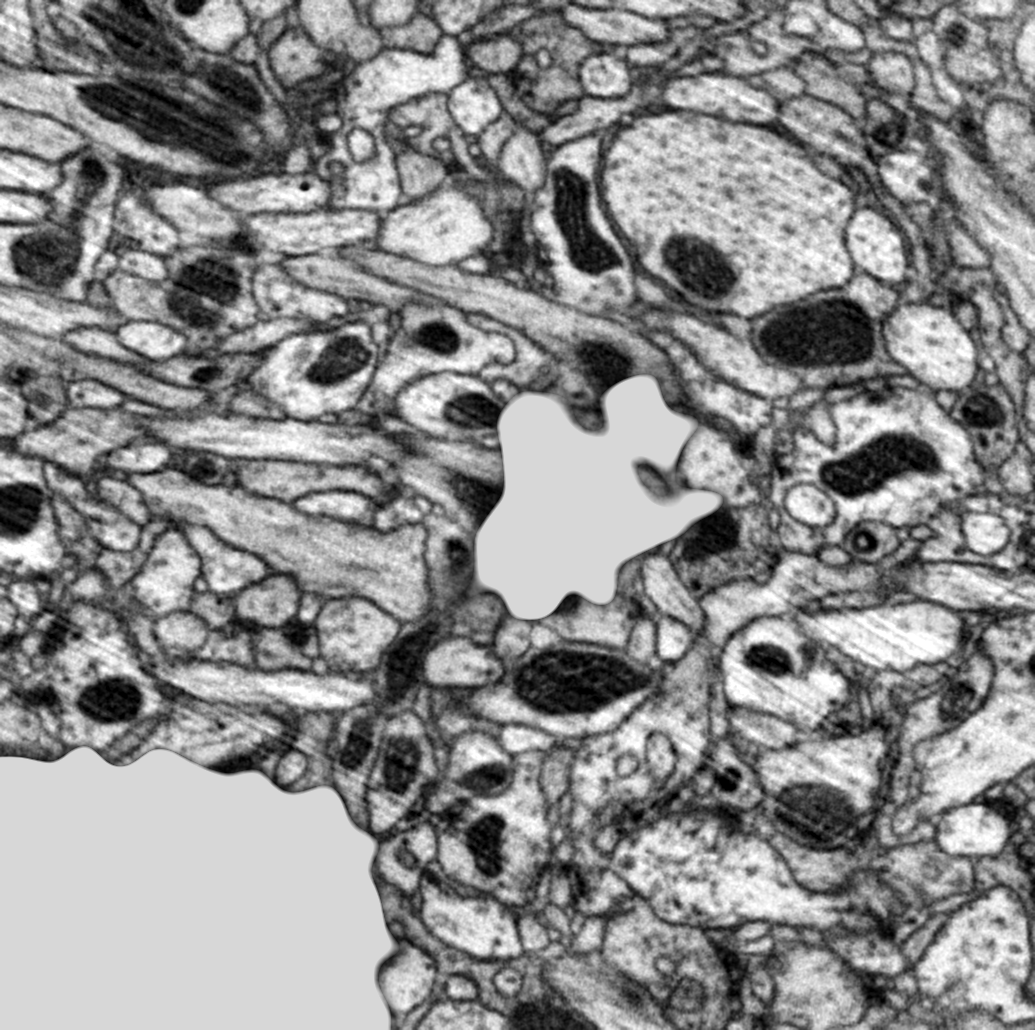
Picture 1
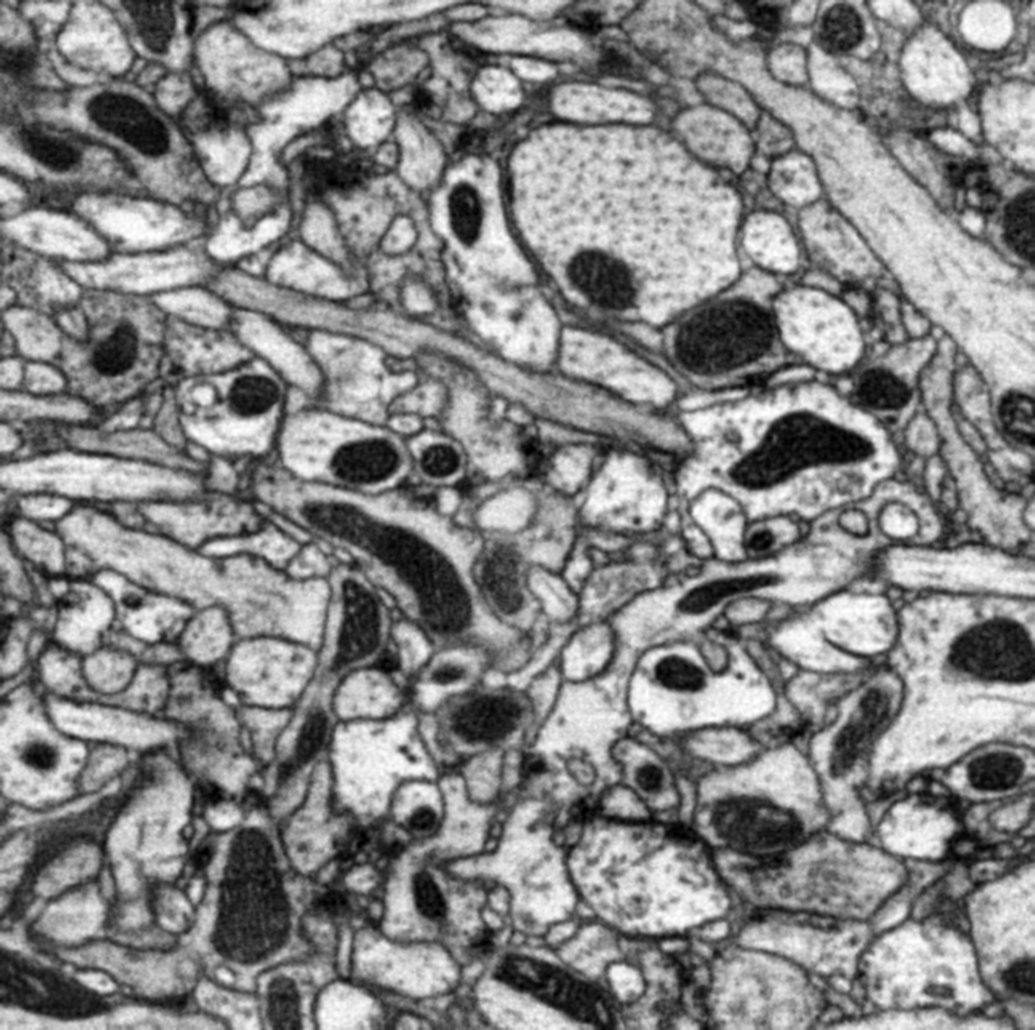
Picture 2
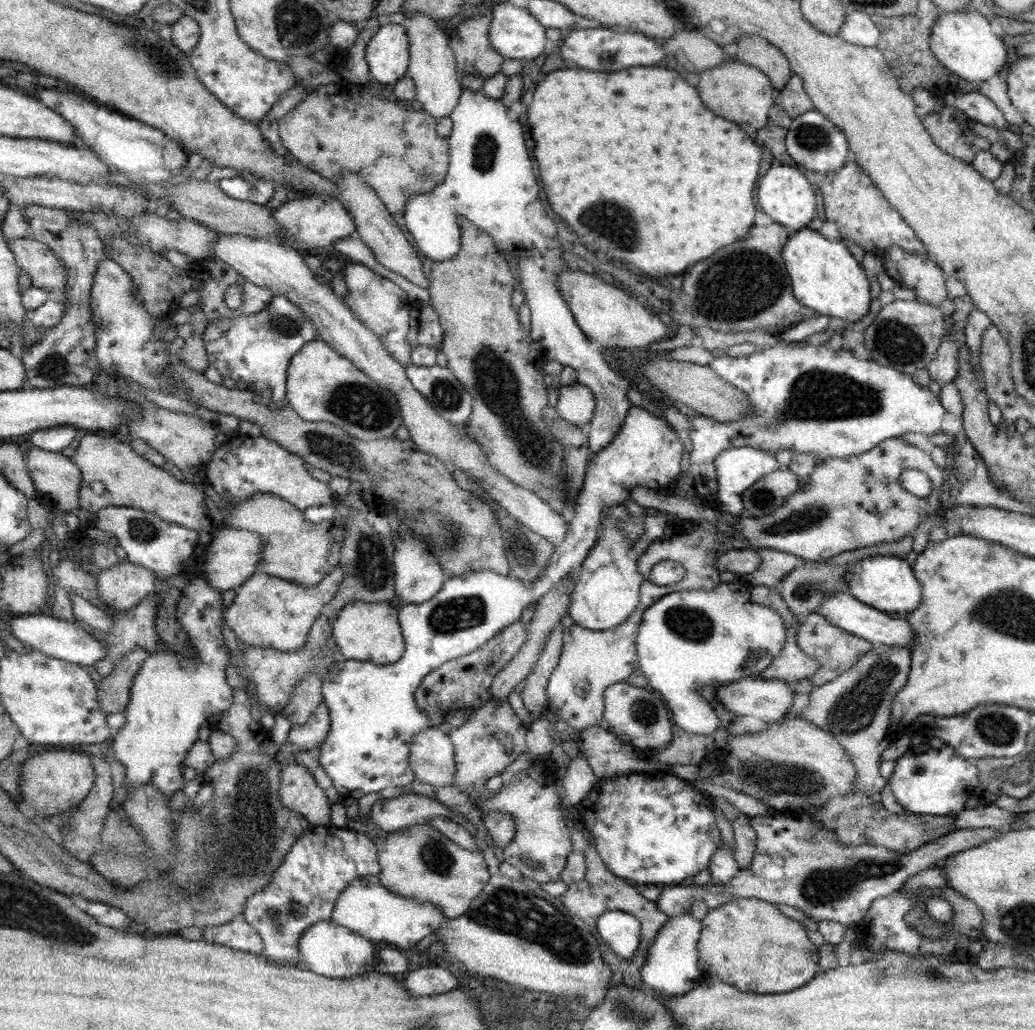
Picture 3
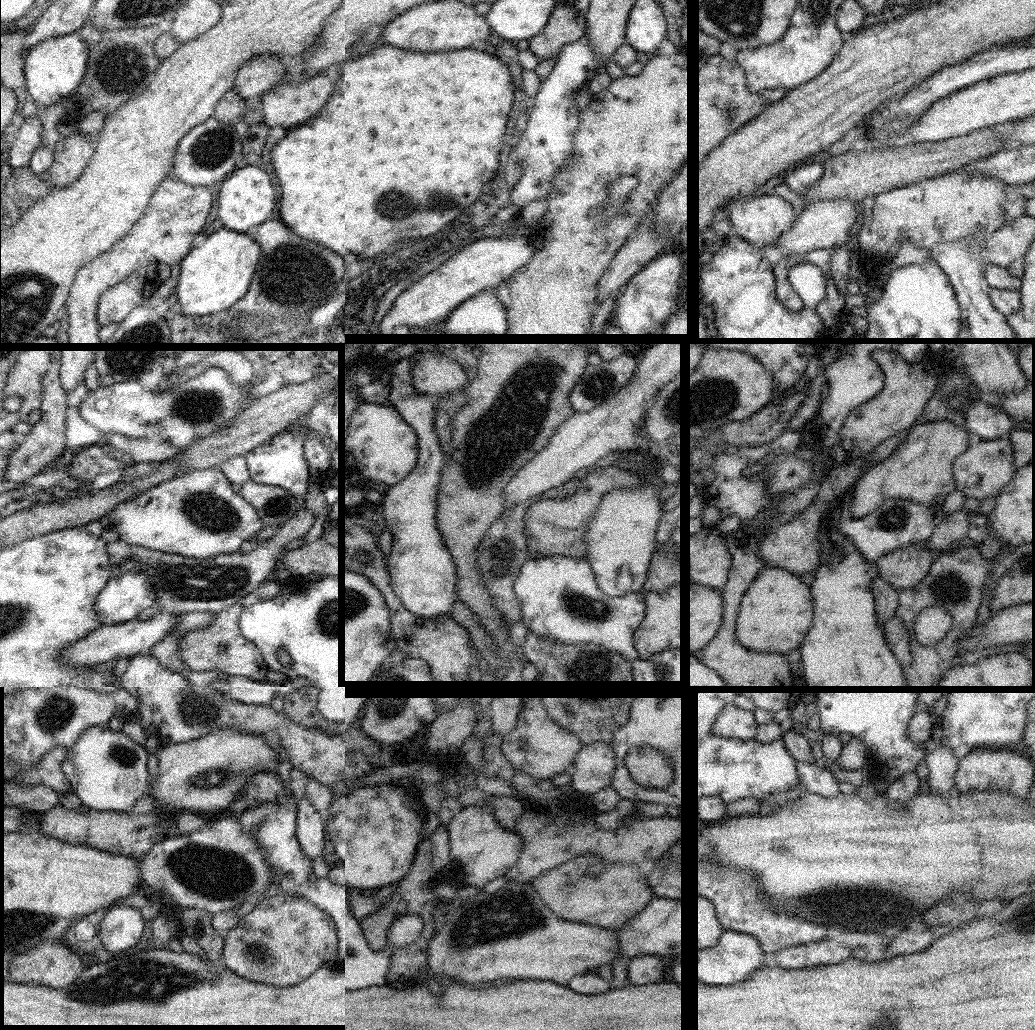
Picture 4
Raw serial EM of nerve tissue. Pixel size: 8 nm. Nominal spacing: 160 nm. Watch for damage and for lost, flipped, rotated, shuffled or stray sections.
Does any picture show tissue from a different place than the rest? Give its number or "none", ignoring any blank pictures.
none

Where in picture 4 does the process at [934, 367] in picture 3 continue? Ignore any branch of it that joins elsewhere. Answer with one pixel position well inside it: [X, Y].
[176, 214]

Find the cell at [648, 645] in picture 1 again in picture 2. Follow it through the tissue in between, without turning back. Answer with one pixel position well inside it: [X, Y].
[543, 692]

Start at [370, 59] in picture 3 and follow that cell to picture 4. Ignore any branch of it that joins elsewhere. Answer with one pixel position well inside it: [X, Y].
[645, 28]

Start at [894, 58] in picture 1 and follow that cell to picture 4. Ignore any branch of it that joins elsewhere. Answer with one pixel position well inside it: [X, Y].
[198, 14]

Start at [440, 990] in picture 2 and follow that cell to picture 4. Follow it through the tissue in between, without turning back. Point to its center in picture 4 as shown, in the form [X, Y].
[664, 926]

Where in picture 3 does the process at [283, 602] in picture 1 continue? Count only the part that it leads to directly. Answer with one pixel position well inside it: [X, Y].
[235, 556]

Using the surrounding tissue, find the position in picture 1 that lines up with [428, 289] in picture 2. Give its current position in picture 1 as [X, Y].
[521, 258]

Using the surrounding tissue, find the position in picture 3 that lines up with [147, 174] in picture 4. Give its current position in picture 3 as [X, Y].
[881, 167]

